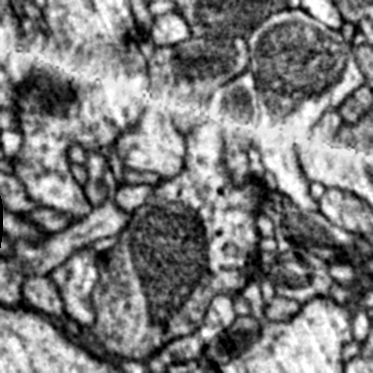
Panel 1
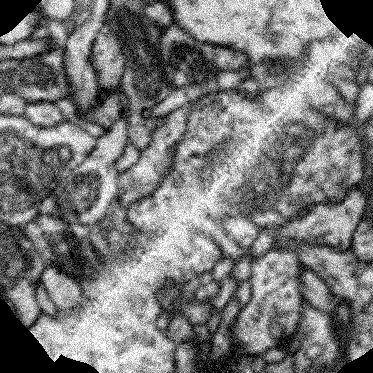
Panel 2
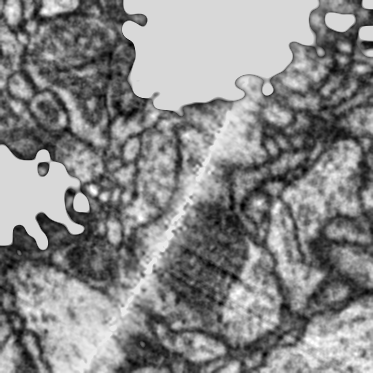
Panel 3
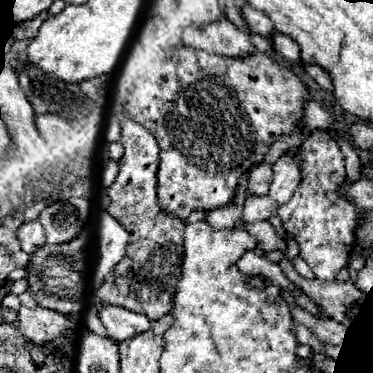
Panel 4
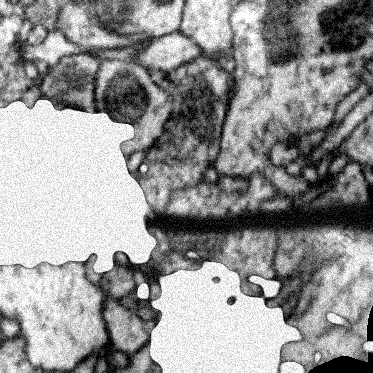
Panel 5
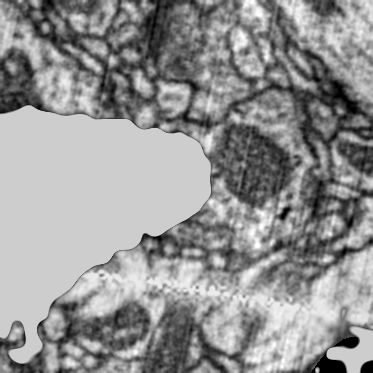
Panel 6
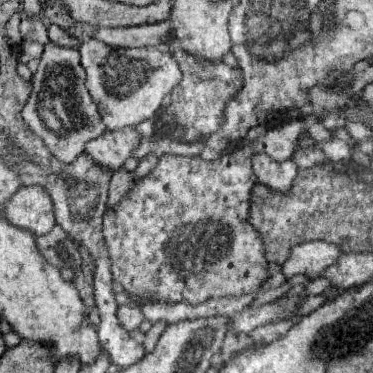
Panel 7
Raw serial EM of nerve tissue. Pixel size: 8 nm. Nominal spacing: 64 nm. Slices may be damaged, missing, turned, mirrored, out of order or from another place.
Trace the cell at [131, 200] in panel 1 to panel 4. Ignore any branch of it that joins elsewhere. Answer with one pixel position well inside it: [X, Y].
[258, 180]

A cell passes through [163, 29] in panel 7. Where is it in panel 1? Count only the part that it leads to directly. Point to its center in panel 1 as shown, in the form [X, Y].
[168, 30]

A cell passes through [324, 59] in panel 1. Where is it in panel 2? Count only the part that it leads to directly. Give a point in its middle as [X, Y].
[12, 165]

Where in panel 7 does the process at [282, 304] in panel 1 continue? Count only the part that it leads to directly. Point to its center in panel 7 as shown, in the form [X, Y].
[129, 316]

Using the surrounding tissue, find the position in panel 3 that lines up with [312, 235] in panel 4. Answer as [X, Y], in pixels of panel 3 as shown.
[323, 178]

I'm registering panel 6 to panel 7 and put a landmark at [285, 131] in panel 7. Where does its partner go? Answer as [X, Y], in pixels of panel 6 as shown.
[125, 99]

